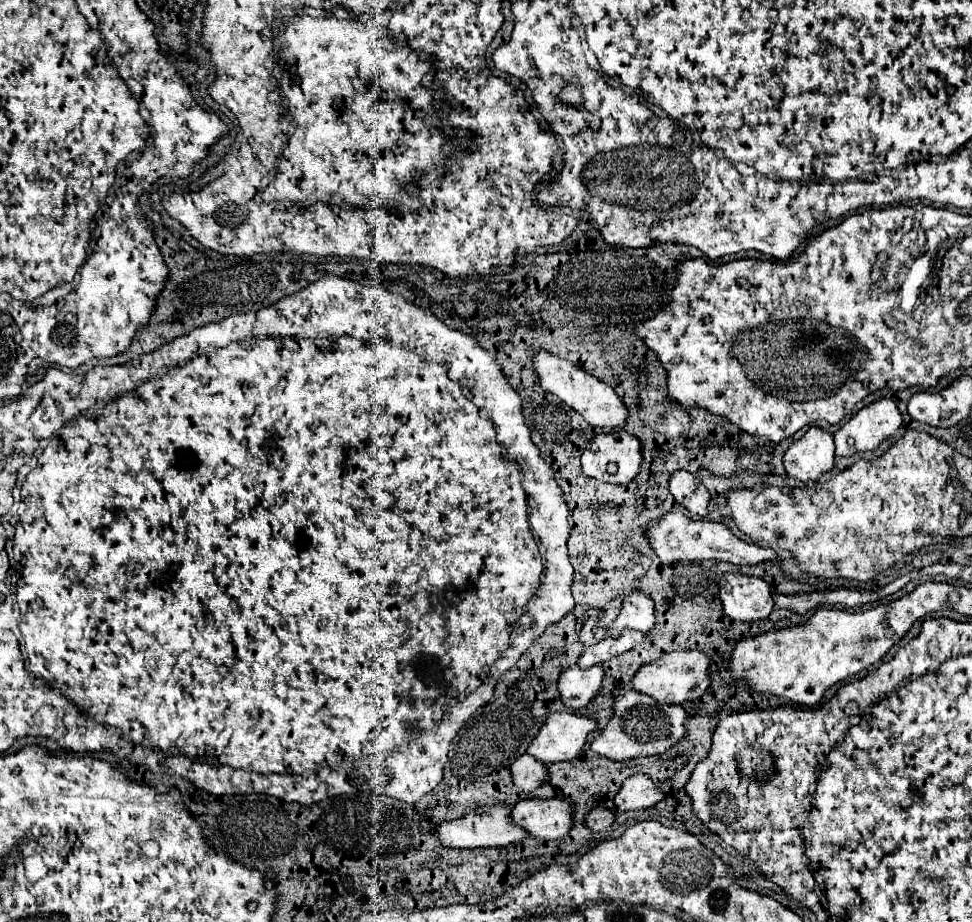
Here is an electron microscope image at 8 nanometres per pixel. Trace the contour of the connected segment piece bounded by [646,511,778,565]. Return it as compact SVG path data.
M672 511L656 521L650 521L648 529L646 529L646 537L648 537L652 551L660 557L662 563L718 559L718 561L730 561L734 565L754 565L760 561L776 561L776 557L778 557L776 551L772 551L772 549L764 549L764 547L758 547L758 545L752 545L752 543L738 539L722 523L690 519L680 511Z

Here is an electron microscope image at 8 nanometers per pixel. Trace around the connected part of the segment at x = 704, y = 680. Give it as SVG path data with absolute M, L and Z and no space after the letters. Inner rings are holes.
M698 651L666 653L660 659L644 663L638 669L638 673L634 675L634 679L630 681L630 689L638 691L638 693L646 693L646 695L658 699L658 703L666 703L666 705L692 701L692 699L702 697L710 685L708 667L710 667L710 659Z

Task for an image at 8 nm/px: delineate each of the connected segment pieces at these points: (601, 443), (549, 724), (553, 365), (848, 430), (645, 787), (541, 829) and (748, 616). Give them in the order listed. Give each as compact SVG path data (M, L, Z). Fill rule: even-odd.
M620 431L620 435L614 435L614 433L594 435L590 447L582 453L584 473L588 477L594 477L594 479L600 479L606 483L630 483L638 475L640 463L642 463L640 441L626 431Z
M568 711L552 713L528 745L528 755L542 763L568 761L580 753L586 735L596 727L594 719L586 719Z
M538 349L538 351L530 353L530 363L534 365L534 371L536 371L538 379L540 379L540 387L544 391L556 395L558 399L562 399L572 409L576 409L592 427L614 429L614 427L624 423L628 411L626 411L622 399L612 391L610 385L598 381L596 377L586 373L584 369L578 369L576 365L572 365L570 361L550 353L548 349Z
M878 399L860 409L840 431L834 433L836 457L876 449L902 425L902 415L892 399Z
M638 773L622 783L622 789L614 797L614 807L616 811L626 813L654 807L660 799L664 799L664 793L646 775Z
M526 799L512 807L512 823L536 839L562 839L572 825L572 807L566 799Z
M742 573L718 575L718 597L724 613L734 621L766 619L774 609L768 583Z

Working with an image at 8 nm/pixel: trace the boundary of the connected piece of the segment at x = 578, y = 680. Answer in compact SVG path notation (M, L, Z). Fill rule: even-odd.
M594 665L590 669L578 669L568 667L562 671L558 679L558 691L560 699L568 709L582 709L590 703L592 695L600 691L604 671L600 665Z

